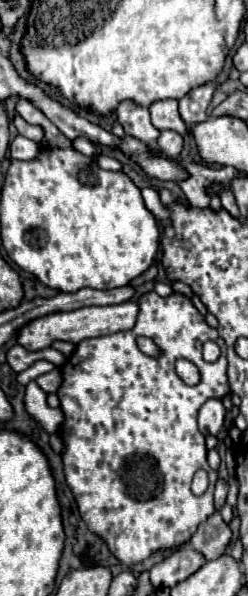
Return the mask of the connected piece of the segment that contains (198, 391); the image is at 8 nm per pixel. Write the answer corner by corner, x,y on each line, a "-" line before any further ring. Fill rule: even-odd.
146,292
138,298
138,320
132,330
116,332
110,336
86,338
76,346
76,352
62,366
62,386
58,388
60,408
64,422
60,438
64,442
64,472
66,482
78,504
78,512
88,530
100,536
110,552
124,564
132,566
152,552
174,548
192,538
196,528
214,512
214,482
218,472
206,462
204,434
198,430
198,408
208,398
222,398
230,392
226,376
226,344
218,330
210,328
204,316
194,308
192,300
180,292
162,298
156,292
-
146,336
160,346
162,356
150,358
136,346
136,338
-
214,340
222,356
216,362
202,358
202,344
-
176,360
190,360
200,370
200,382
188,386
176,374
-
204,468
210,476
210,488
202,496
190,492
190,482
196,470

